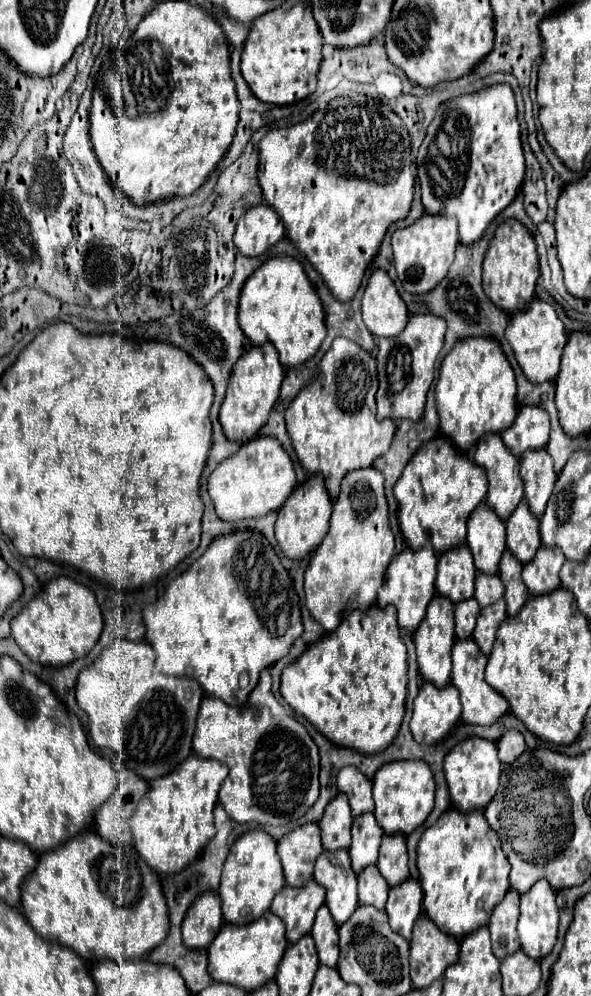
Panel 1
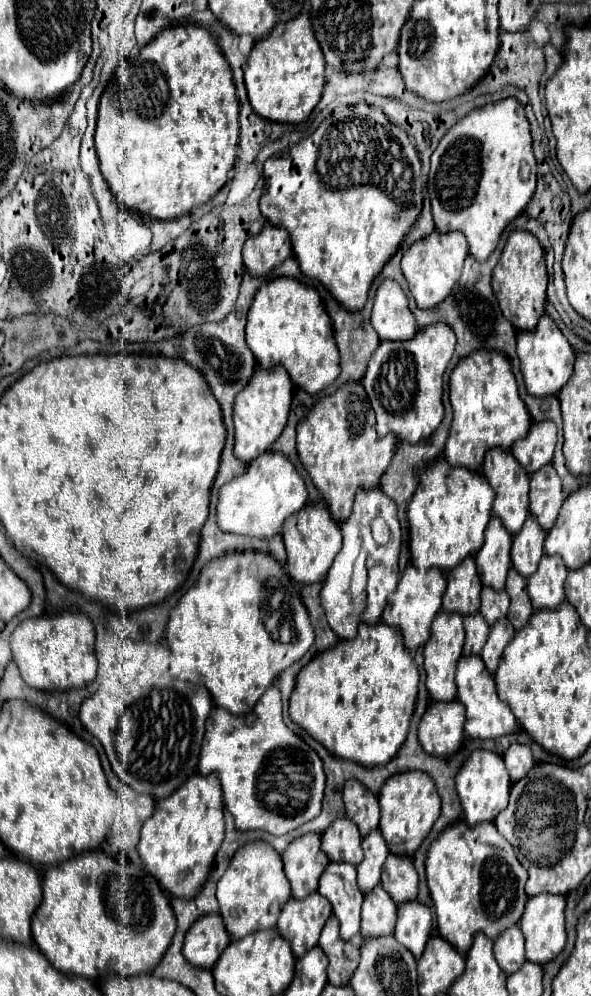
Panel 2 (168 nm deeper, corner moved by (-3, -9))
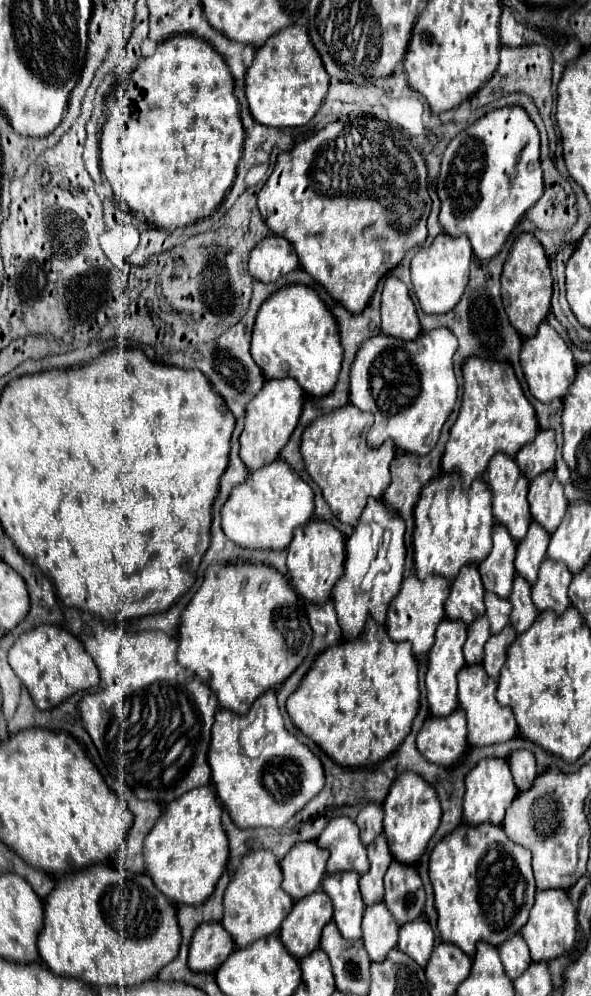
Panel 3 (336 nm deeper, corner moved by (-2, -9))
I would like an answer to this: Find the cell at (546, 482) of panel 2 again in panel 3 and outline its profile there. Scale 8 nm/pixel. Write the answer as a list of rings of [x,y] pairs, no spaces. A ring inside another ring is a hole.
[[[554,470],[542,472],[530,482],[528,504],[532,518],[542,524],[548,532],[554,532],[554,528],[558,528],[568,508],[568,500],[564,498],[564,488],[556,480]]]

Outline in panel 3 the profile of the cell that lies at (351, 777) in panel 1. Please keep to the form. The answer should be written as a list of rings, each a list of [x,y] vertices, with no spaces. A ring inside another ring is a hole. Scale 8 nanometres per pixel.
[[[368,802],[358,812],[356,824],[360,828],[360,838],[362,838],[364,846],[368,846],[382,832],[382,806],[376,802]]]

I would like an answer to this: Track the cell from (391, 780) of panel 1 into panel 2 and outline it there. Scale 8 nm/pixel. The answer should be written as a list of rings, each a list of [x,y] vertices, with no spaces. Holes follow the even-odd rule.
[[[407,770],[393,774],[379,792],[381,804],[381,824],[379,830],[393,854],[413,856],[413,852],[421,846],[425,836],[431,832],[435,820],[441,814],[441,798],[433,780],[421,770]]]

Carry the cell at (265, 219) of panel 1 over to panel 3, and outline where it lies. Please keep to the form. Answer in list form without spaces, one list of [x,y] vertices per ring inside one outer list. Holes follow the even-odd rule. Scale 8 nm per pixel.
[[[266,236],[250,252],[250,274],[260,282],[276,282],[298,266],[298,256],[292,244],[282,236]]]

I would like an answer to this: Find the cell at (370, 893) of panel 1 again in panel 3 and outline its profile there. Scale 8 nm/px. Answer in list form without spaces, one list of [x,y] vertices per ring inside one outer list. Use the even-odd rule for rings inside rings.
[[[384,902],[366,906],[362,920],[362,940],[368,956],[374,962],[386,958],[386,952],[396,946],[398,924],[394,924],[394,916],[390,916],[390,910]]]

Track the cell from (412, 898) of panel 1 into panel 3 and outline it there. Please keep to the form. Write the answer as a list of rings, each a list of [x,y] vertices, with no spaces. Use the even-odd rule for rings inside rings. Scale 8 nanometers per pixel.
[[[424,914],[418,920],[412,920],[410,924],[404,924],[400,928],[398,948],[410,958],[418,960],[418,964],[426,966],[426,960],[430,958],[430,952],[434,948],[434,932]]]

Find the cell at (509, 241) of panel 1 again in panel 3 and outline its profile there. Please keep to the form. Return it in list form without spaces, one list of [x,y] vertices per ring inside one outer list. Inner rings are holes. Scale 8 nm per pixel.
[[[522,232],[516,236],[510,254],[504,262],[504,270],[500,276],[500,292],[502,292],[502,304],[510,318],[510,324],[524,336],[534,336],[538,324],[546,318],[550,312],[550,296],[552,296],[552,276],[548,266],[548,256],[542,248],[542,244],[530,234]]]

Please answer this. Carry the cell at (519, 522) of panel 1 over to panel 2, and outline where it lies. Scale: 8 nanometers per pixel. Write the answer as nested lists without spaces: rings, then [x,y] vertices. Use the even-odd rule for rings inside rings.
[[[529,516],[521,528],[521,532],[513,538],[511,548],[511,562],[513,568],[523,576],[529,578],[535,568],[539,566],[539,560],[543,556],[543,542],[547,532],[537,524],[535,516]]]

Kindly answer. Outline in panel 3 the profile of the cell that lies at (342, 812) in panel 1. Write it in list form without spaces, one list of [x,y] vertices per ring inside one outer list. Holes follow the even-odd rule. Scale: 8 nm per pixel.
[[[332,818],[324,832],[318,836],[316,844],[320,848],[326,848],[330,852],[328,858],[328,874],[354,870],[358,874],[364,874],[368,870],[368,858],[366,858],[366,846],[360,840],[358,826],[346,818]]]

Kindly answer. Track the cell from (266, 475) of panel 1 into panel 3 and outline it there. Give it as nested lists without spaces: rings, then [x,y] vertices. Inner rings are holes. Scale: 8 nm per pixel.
[[[274,460],[264,468],[252,472],[242,484],[234,486],[226,504],[222,506],[224,534],[246,548],[284,550],[292,540],[296,526],[306,524],[314,512],[312,488],[292,470],[284,460]]]

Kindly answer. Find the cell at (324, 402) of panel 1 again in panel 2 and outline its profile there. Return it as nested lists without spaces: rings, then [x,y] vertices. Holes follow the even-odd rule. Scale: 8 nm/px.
[[[359,380],[347,382],[335,394],[323,398],[297,426],[299,458],[321,492],[331,518],[339,524],[349,518],[357,488],[379,486],[379,478],[387,470],[395,448],[397,438],[393,434],[377,438],[375,412]]]

